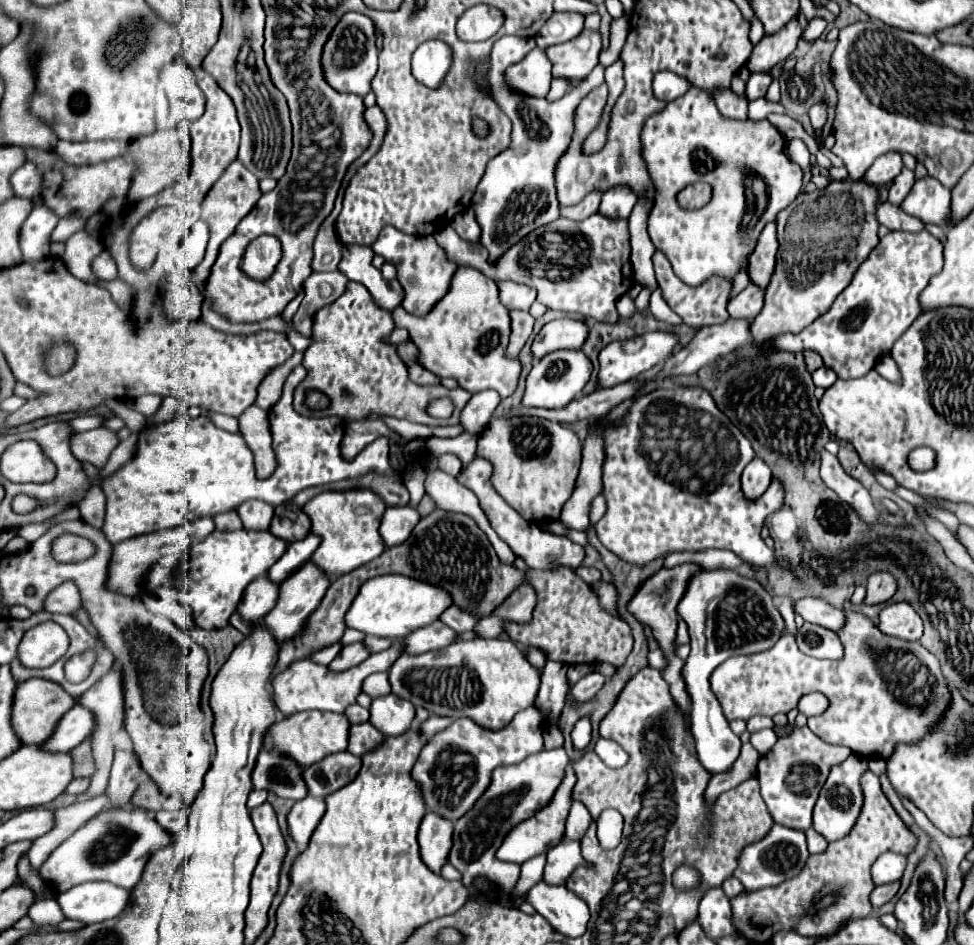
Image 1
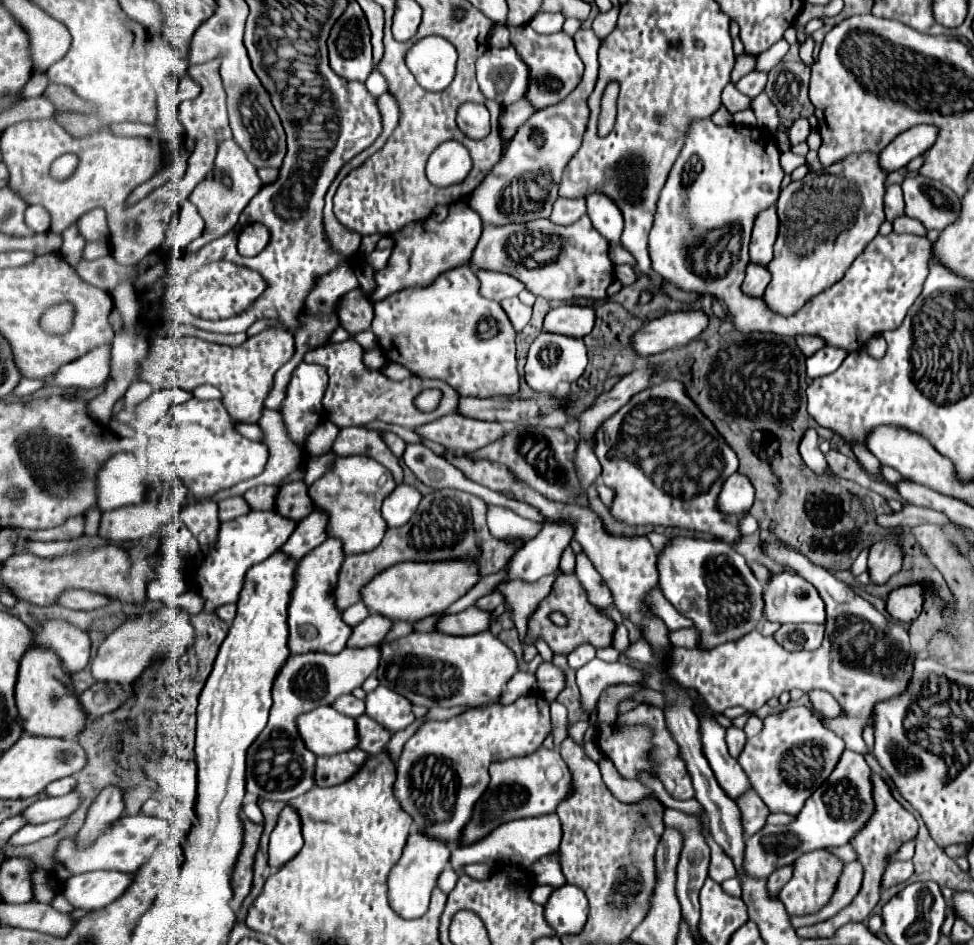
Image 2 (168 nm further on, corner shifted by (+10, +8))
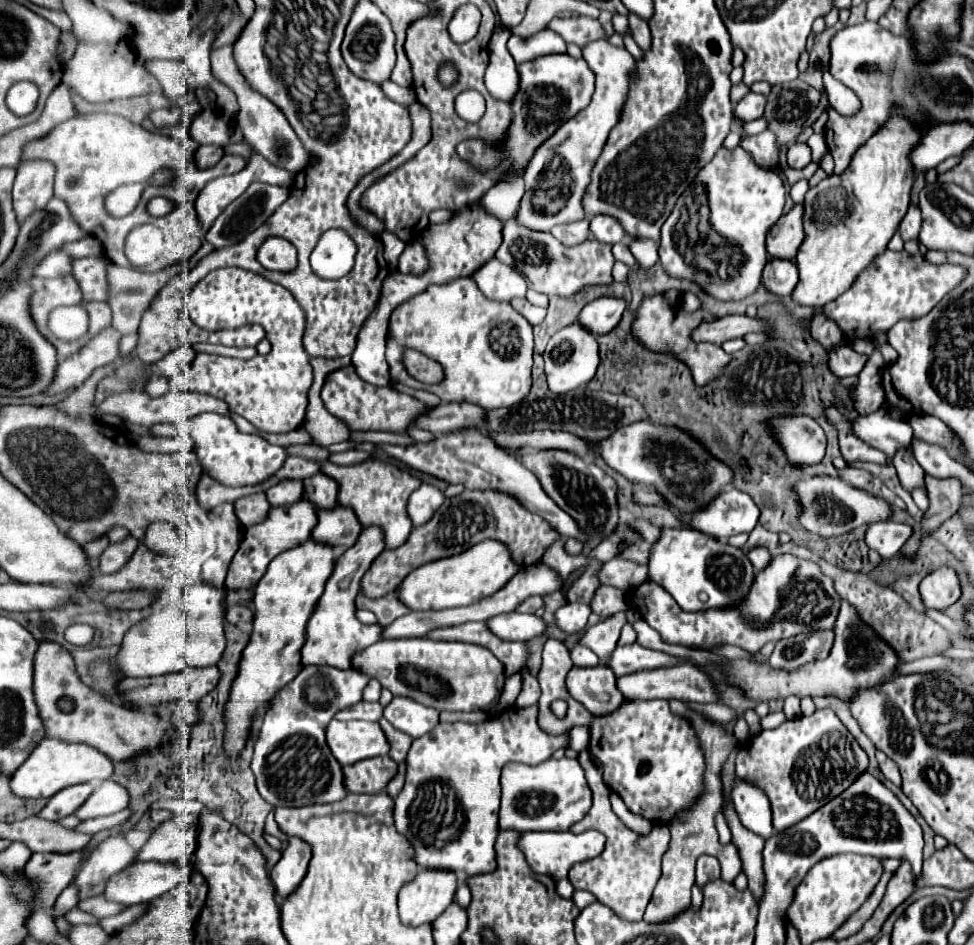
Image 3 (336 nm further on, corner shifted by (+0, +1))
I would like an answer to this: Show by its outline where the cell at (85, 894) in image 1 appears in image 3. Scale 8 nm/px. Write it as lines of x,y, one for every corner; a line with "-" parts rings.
143,862
133,864
131,868
109,878
103,898
119,902
123,906
145,904
161,894
169,892
173,886
187,882
191,870
181,870
179,864
159,864
159,862

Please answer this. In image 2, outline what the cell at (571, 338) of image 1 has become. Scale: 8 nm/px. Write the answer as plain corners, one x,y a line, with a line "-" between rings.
563,305
545,317
545,331
557,331
563,335
585,337
595,325
595,309
581,305

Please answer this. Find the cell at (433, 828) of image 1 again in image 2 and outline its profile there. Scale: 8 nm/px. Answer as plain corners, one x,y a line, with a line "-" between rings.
411,831
403,855
397,861
397,865
391,869
387,879
387,887
389,887
387,899
391,909
403,919
415,919
425,915
431,899
431,891
437,887
437,879
447,863
449,863
447,843
437,843
437,839
425,839
423,835
417,835
417,831

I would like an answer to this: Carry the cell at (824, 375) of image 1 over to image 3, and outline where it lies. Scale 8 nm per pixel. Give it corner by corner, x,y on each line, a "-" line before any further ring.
841,346
829,352
829,370
837,376
837,378
845,378
845,376
857,376
863,366
867,362
867,356
857,354
853,348
849,346

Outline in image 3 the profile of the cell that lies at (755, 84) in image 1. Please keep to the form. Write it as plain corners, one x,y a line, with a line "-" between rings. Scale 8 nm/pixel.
749,92
749,94
735,106
735,116
743,118
745,122
755,120
755,118
763,116
763,112
765,112
765,104
767,104
767,98
765,98
763,94

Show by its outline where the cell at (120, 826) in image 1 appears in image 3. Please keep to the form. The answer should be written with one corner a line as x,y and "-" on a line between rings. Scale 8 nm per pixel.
197,814
173,816
159,824
135,862
181,862
189,860
197,848

